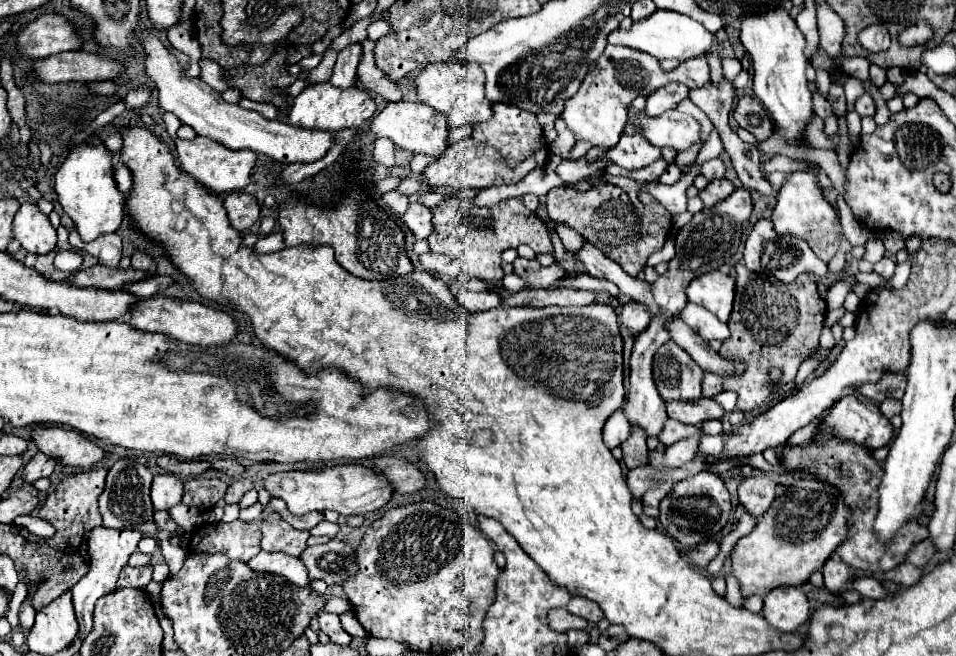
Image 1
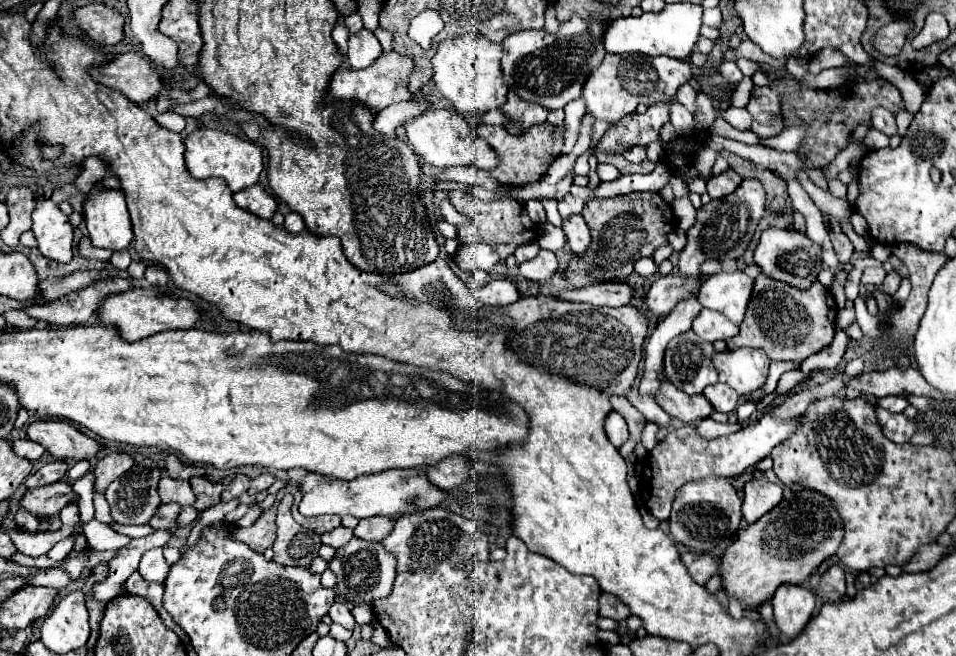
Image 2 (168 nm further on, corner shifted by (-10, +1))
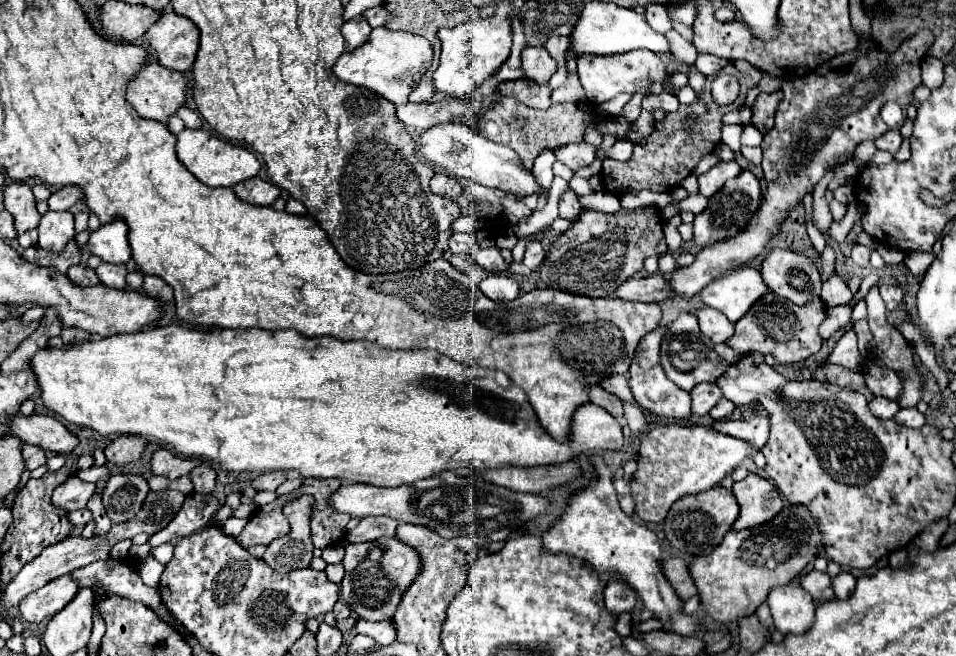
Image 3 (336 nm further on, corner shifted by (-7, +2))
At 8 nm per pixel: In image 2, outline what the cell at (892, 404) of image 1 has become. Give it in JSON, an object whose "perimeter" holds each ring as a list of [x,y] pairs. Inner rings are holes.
{"perimeter":[[[889,395],[889,397],[883,397],[877,401],[877,405],[881,405],[883,409],[887,411],[893,411],[893,413],[903,413],[903,409],[909,405],[909,401],[905,397],[897,397],[897,395]]]}

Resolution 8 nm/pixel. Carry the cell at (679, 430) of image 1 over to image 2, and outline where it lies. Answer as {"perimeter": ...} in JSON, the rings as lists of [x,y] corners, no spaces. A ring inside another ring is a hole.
{"perimeter":[[[635,385],[625,393],[625,397],[647,417],[647,421],[653,421],[653,423],[657,423],[659,427],[665,427],[665,429],[671,425],[671,419],[673,419],[673,417],[669,417],[669,415],[653,401],[653,397],[641,397]]]}

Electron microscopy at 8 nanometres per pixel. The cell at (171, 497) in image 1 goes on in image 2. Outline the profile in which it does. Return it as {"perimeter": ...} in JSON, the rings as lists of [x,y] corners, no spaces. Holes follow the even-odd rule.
{"perimeter":[[[163,477],[159,481],[159,495],[163,503],[179,503],[179,505],[193,505],[195,495],[191,491],[189,481]]]}

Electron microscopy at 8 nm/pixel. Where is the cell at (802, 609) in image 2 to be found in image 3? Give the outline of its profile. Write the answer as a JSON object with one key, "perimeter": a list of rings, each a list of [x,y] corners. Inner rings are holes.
{"perimeter":[[[798,584],[778,586],[768,596],[774,626],[782,634],[802,634],[814,624],[814,600],[806,590],[796,586]]]}

